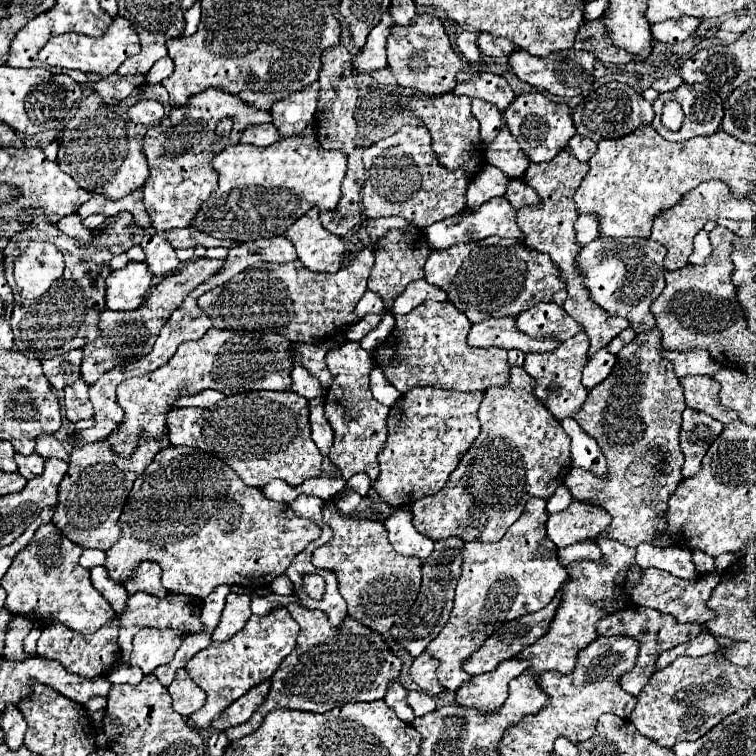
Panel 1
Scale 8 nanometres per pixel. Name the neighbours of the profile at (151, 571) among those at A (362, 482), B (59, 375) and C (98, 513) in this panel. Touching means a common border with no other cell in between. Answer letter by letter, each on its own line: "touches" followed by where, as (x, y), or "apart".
A: apart
B: apart
C: apart

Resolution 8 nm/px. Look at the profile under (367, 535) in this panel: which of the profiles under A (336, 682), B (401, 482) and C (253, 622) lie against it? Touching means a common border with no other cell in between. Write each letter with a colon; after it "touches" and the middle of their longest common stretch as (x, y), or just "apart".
A: touches (365, 625)
B: apart
C: apart

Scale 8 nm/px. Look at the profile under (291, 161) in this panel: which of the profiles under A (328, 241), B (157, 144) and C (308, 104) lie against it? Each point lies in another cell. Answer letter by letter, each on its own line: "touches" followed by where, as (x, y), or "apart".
A: touches (302, 215)
B: touches (218, 179)
C: touches (289, 136)

